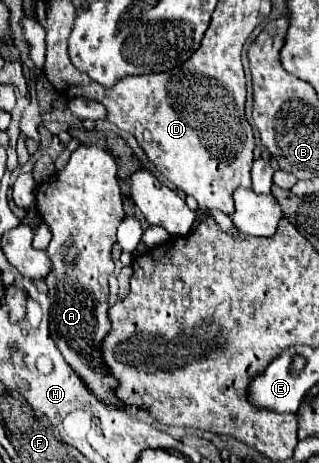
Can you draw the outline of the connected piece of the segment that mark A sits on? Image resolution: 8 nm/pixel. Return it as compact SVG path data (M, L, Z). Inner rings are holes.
M78 146L64 170L38 186L36 206L52 232L52 240L46 248L54 262L54 270L46 278L52 302L50 336L64 360L100 402L112 408L124 408L126 404L114 392L118 380L102 360L102 340L110 332L108 276L114 272L110 252L116 242L118 222L126 216L122 210L116 160L110 152L96 146Z

